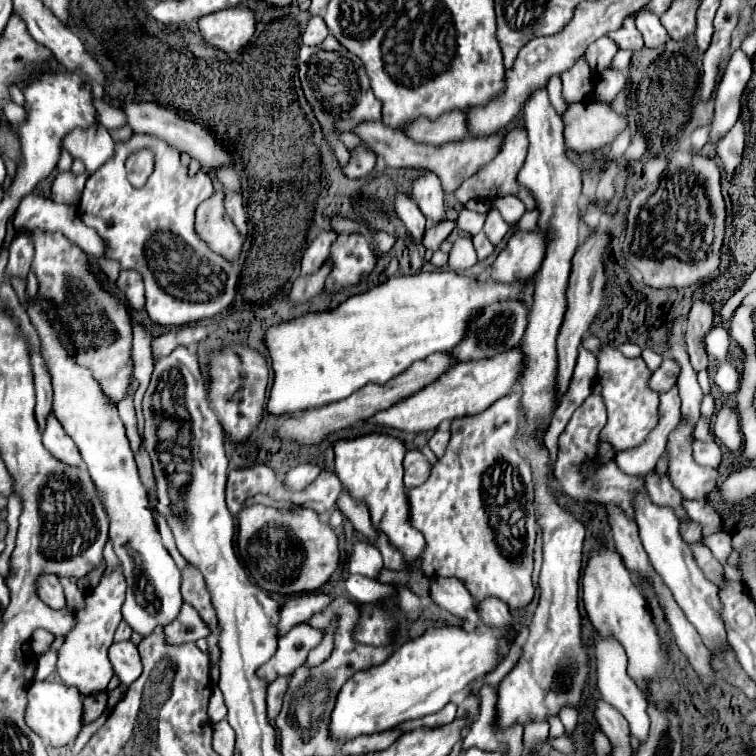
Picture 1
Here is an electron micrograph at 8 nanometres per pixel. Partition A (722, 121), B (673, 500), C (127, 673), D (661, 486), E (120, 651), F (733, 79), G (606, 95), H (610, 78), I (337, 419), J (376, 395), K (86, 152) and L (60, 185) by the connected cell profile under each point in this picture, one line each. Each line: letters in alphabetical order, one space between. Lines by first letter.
A F
B D
C E
G H
I J
K
L

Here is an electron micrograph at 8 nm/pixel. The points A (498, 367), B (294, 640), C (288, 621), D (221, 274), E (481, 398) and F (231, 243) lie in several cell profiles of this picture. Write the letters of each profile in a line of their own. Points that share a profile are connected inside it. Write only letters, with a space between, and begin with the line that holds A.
A E
B
C
D
F

